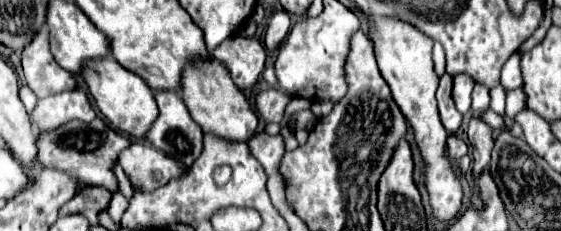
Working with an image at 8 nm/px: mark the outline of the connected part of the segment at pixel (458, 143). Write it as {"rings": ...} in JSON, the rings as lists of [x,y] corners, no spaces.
{"rings":[[[457,136],[447,138],[447,156],[449,156],[449,160],[459,160],[467,152],[469,152],[469,146],[461,138],[457,138]]]}

